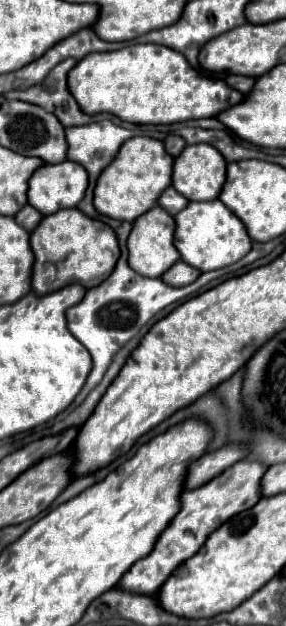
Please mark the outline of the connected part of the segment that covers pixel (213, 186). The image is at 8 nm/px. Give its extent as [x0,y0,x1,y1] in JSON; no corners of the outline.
[173,145,227,201]

